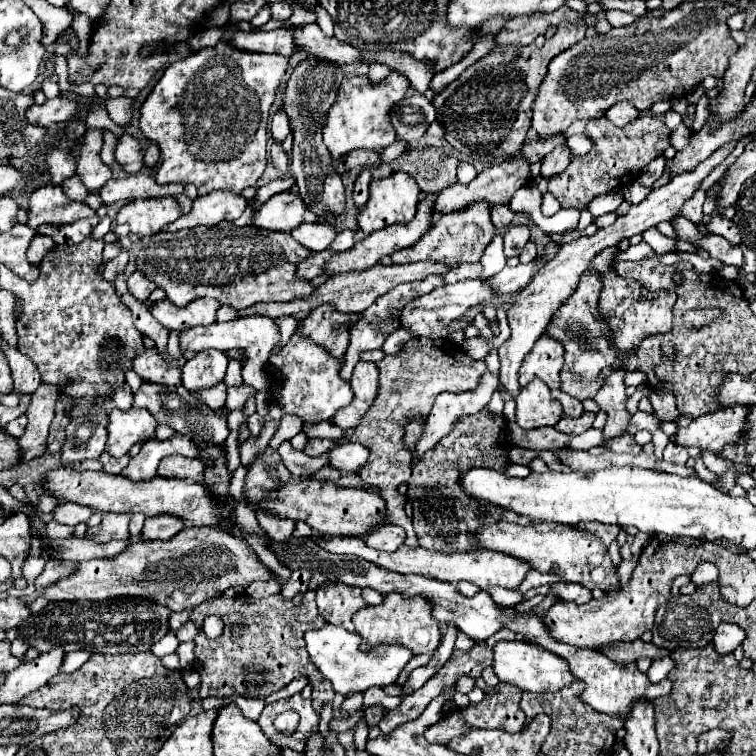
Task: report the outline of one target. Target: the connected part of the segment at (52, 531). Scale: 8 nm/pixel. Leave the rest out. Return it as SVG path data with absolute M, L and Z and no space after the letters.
M50 521L46 527L48 527L48 537L50 537L50 539L70 539L70 537L74 537L74 533L76 533L74 527L58 525L56 521Z

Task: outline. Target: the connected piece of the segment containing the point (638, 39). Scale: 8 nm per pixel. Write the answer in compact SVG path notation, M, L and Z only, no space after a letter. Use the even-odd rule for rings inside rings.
M686 1L660 19L638 17L632 25L612 29L604 35L596 33L562 51L554 57L554 61L550 61L548 75L544 77L532 105L532 129L538 133L538 139L562 135L574 121L590 121L600 117L618 101L632 101L638 111L646 111L658 101L690 95L708 75L722 77L730 55L738 51L738 45L730 39L730 29L726 25L726 19L730 17L726 15L726 7L730 5L722 5L718 1Z

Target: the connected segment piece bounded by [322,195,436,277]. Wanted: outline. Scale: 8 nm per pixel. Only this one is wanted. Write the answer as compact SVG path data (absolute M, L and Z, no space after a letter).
M426 195L420 205L418 205L418 211L416 211L416 217L410 221L410 223L404 223L404 225L386 225L384 229L378 229L370 235L366 235L364 239L356 241L350 249L342 251L342 253L334 253L326 263L324 263L324 275L326 277L332 277L332 275L338 275L338 273L350 273L350 271L362 271L362 269L370 269L372 265L376 265L380 261L380 257L384 255L392 255L394 251L400 251L400 249L406 249L410 245L414 245L422 233L426 233L430 229L430 219L432 219L432 205L434 205L434 199L436 195Z

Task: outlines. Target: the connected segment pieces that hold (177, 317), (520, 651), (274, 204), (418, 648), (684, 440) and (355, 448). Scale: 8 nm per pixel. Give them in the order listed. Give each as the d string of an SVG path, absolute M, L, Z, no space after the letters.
M202 297L196 301L190 301L186 307L176 307L170 301L160 301L154 305L152 315L156 321L160 321L166 329L190 329L196 325L212 325L216 323L216 311L218 311L220 303L210 299L210 297Z
M500 641L494 647L494 673L498 675L500 681L530 693L558 691L574 681L574 675L570 673L570 667L562 657L556 657L554 653L542 649L540 645L524 641Z
M286 191L270 197L266 203L256 207L252 215L252 225L266 231L286 231L290 233L302 223L306 207L294 191Z
M390 593L388 597L384 597L384 603L380 607L360 609L352 621L356 625L356 633L362 637L362 651L368 651L376 645L400 645L410 649L414 655L434 653L434 649L440 643L440 627L430 611L432 607L426 599L402 599L402 595L398 593Z
M736 405L702 415L698 419L680 415L676 419L676 443L684 447L694 445L720 455L726 445L734 445L734 441L742 437L742 429L746 429L746 413L750 413L750 407Z
M344 443L330 451L330 465L340 471L356 471L368 459L368 449L360 443Z

